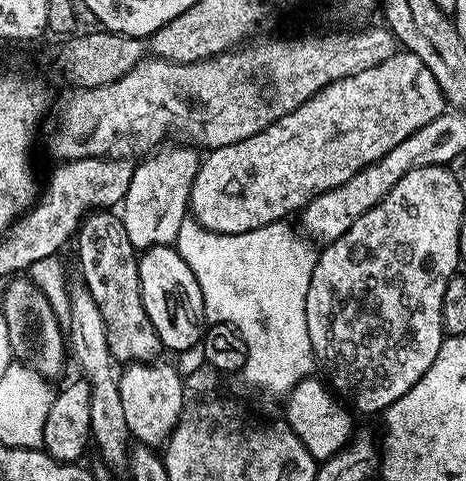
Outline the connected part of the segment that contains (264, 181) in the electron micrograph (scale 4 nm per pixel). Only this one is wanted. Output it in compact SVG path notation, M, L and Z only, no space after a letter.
M396 50L393 57L381 61L379 65L373 65L373 69L361 69L361 73L341 77L337 81L325 85L325 89L321 89L316 95L309 97L309 101L305 101L305 105L301 105L297 109L293 109L293 113L273 121L273 125L261 129L261 133L253 133L253 137L245 137L245 141L237 141L233 145L218 147L216 151L207 151L202 156L199 172L193 181L190 214L203 227L210 231L217 231L222 235L245 233L270 223L286 220L291 217L287 215L293 214L294 216L299 213L307 203L313 201L319 194L335 189L339 185L344 185L361 168L385 157L391 149L396 148L401 141L405 141L405 137L409 137L409 133L417 133L417 129L421 129L421 125L429 125L429 121L433 121L433 117L440 115L444 109L445 100L441 93L441 85L437 83L437 77L433 77L433 73L429 73L429 69L425 69L425 61L421 61L421 57L417 57L412 51Z

